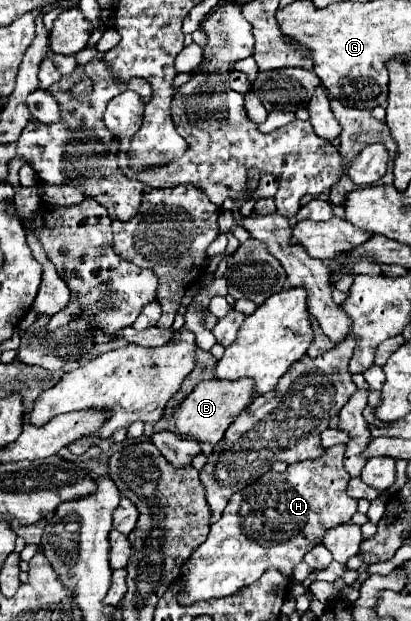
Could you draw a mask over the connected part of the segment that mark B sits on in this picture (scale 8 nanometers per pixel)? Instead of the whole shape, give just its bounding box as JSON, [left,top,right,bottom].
[174,379,252,445]

